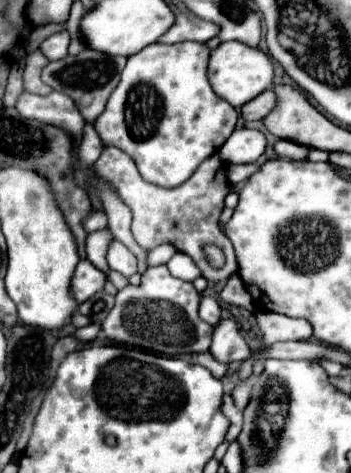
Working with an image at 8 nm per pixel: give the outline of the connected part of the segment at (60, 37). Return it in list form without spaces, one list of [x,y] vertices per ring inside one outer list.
[[[61,30],[51,34],[47,40],[41,42],[39,50],[49,58],[49,60],[61,60],[67,56],[67,46],[69,46],[69,32]]]

